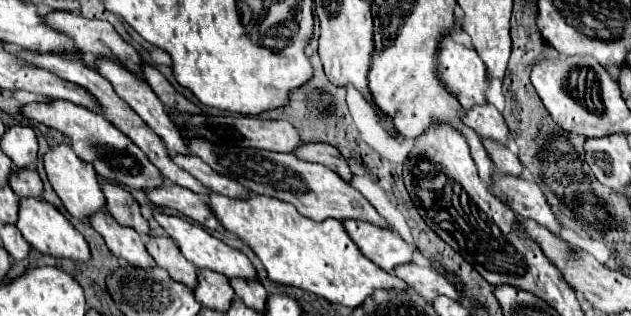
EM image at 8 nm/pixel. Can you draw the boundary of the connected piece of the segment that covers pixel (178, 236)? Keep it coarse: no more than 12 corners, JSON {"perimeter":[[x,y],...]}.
{"perimeter":[[154,218],[196,268],[254,280],[256,268],[236,248],[196,222]]}

